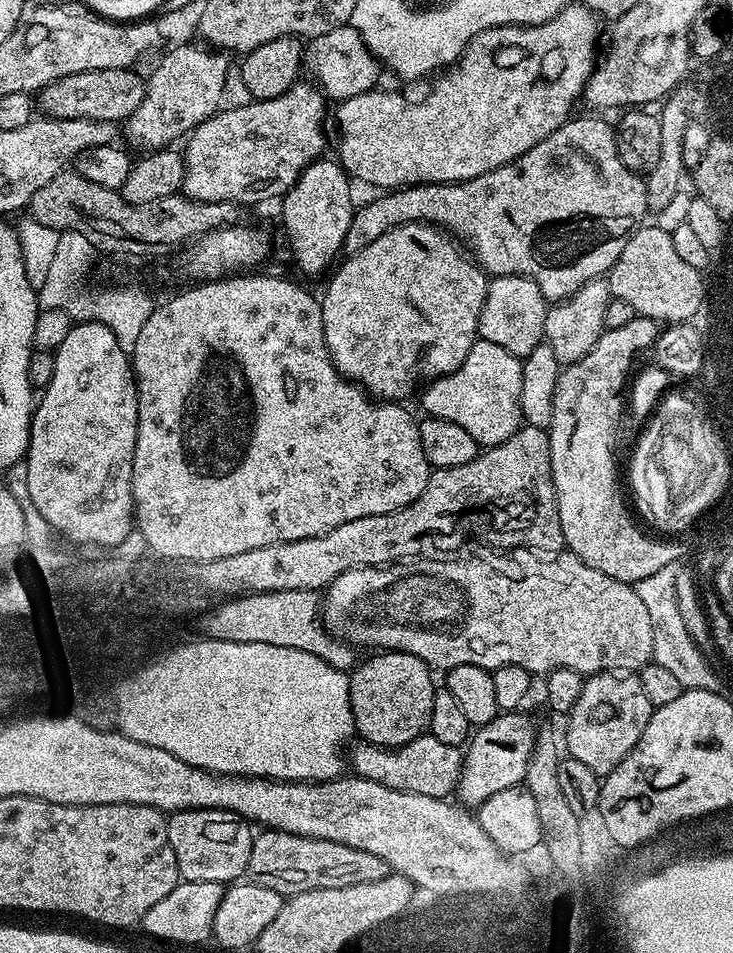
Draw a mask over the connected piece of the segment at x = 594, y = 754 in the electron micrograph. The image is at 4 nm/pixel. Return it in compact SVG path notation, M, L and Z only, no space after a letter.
M616 672L589 675L582 686L581 696L566 716L567 755L585 766L590 766L590 770L594 770L597 776L607 776L620 765L626 754L630 754L642 730L646 730L646 722L653 711L651 702L646 698L646 690L642 690L639 675L620 675Z

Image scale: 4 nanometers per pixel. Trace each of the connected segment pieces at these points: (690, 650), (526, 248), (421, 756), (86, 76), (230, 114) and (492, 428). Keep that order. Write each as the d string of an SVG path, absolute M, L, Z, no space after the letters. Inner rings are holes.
M679 563L662 566L662 570L650 574L650 578L642 578L634 585L638 598L642 598L646 611L650 614L650 626L654 630L654 646L652 647L652 660L655 663L666 666L666 670L671 670L678 681L691 685L714 685L712 673L705 667L703 660L698 655L696 648L688 639L687 629L690 624L681 624L679 613L676 612L676 604L682 597L681 589L676 589L676 582L680 576Z
M588 115L592 116L569 118L550 138L542 138L526 154L486 174L478 174L478 178L450 184L413 184L385 191L377 195L380 196L377 200L361 208L359 205L353 211L350 230L346 230L343 255L350 257L358 254L358 250L366 250L370 242L400 224L424 221L463 242L489 277L525 276L538 282L538 290L542 290L545 300L567 300L586 282L599 280L612 269L632 233L641 227L644 212L649 211L645 177L631 172L622 158L618 158L613 125L599 120L596 117L599 115Z
M430 734L414 738L410 743L397 748L380 748L377 744L367 742L356 742L352 746L352 753L346 756L351 771L370 782L390 786L390 790L426 794L430 798L443 800L455 793L460 771L464 769L464 752L457 746L438 742L438 738Z
M103 68L82 74L70 74L50 82L38 93L38 108L53 120L110 120L126 122L142 106L146 80L132 68Z
M298 82L284 96L279 96L277 100L262 100L259 102L247 102L248 104L240 104L237 108L225 107L223 110L217 111L206 122L202 122L197 128L192 129L187 137L188 152L183 153L185 162L184 180L182 192L189 201L201 200L204 204L224 204L227 200L233 200L236 204L260 204L263 200L272 200L282 198L296 184L296 179L304 173L304 168L310 166L315 160L321 159L325 155L324 152L324 104L326 105L326 96L323 91L315 83L304 84Z
M477 339L476 344L470 350L470 354L466 354L462 366L458 366L458 370L431 381L423 389L423 392L424 397L421 398L420 404L428 411L425 413L429 417L449 420L458 426L462 426L462 430L466 430L466 434L470 434L470 438L474 438L477 445L483 446L485 449L506 442L522 427L520 414L522 360L521 357L510 354L510 350L502 350L502 346L494 346L494 342Z

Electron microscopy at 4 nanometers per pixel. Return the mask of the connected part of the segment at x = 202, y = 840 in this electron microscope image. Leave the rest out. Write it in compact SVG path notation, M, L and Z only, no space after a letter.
M191 808L171 813L168 837L181 881L218 882L228 886L247 873L254 828L236 812L227 812L225 808Z

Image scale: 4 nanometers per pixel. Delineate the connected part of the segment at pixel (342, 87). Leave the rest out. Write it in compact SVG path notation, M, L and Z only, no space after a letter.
M351 26L335 28L321 36L311 37L306 44L306 68L316 72L315 79L326 93L327 99L339 102L354 98L363 92L373 91L380 80L381 65L366 46L366 42Z

